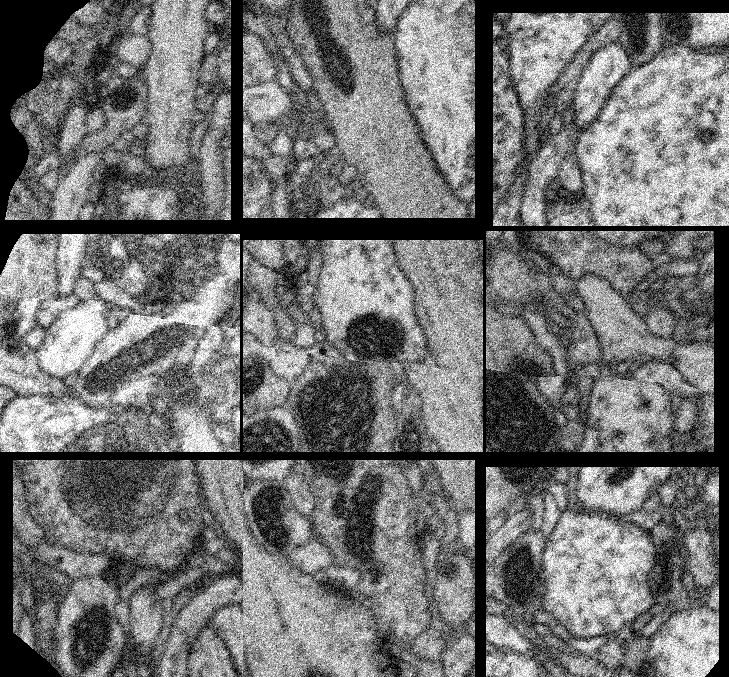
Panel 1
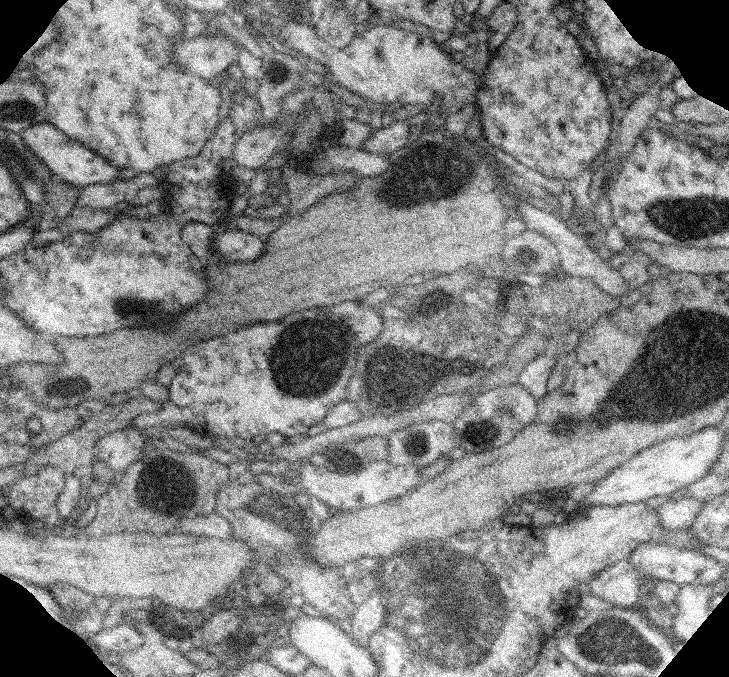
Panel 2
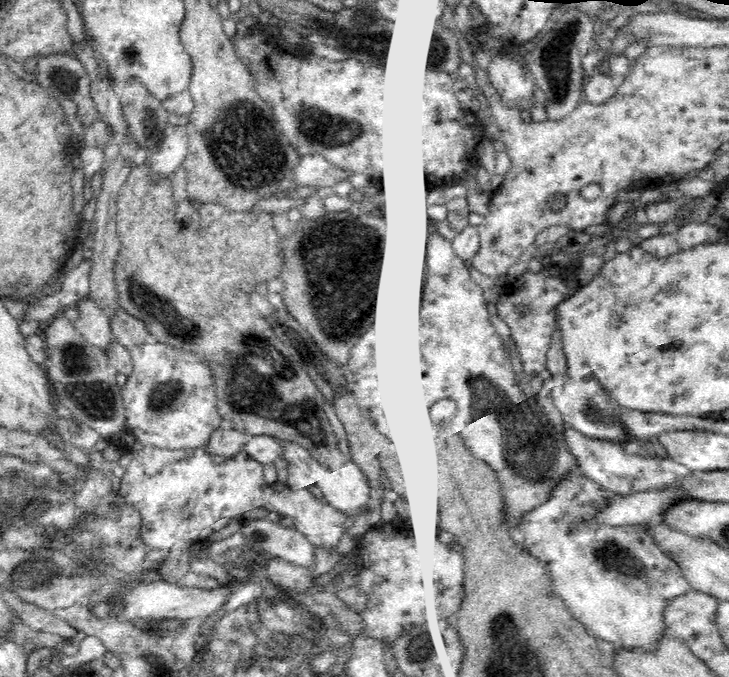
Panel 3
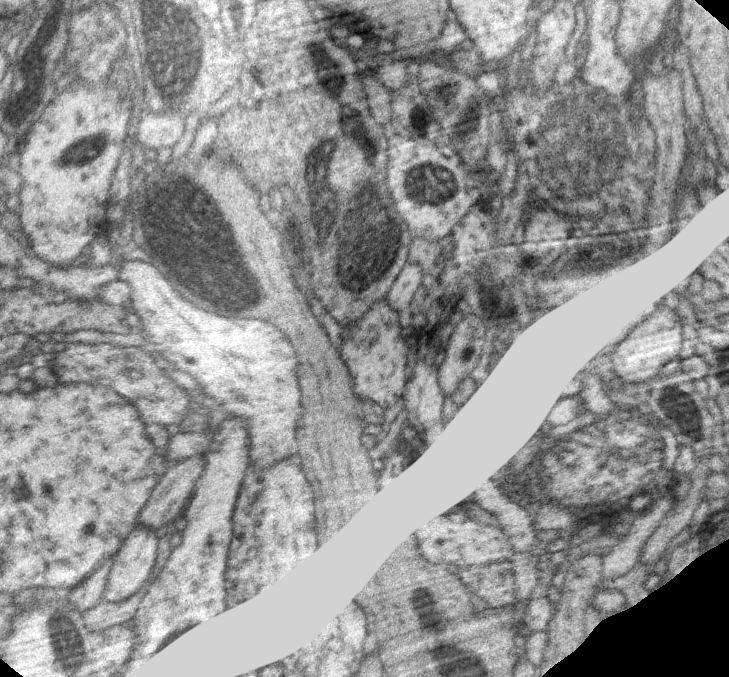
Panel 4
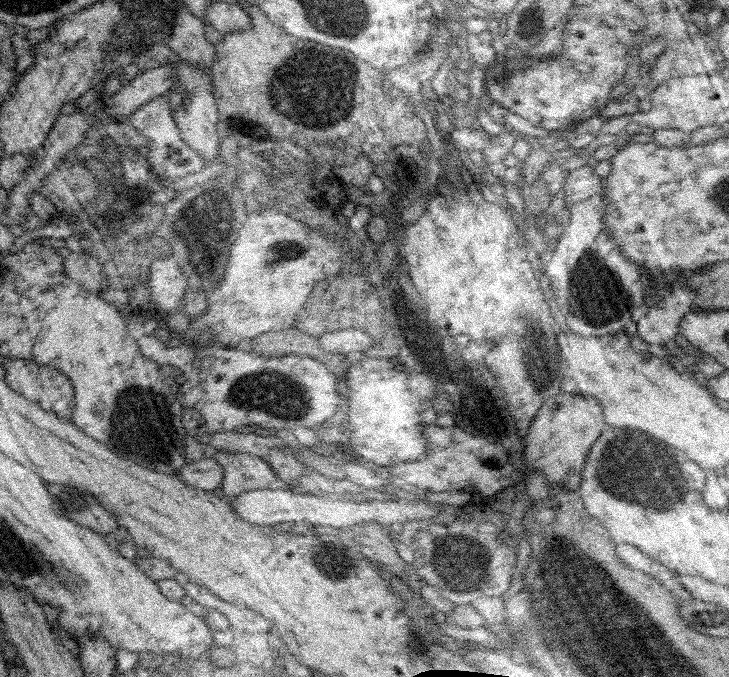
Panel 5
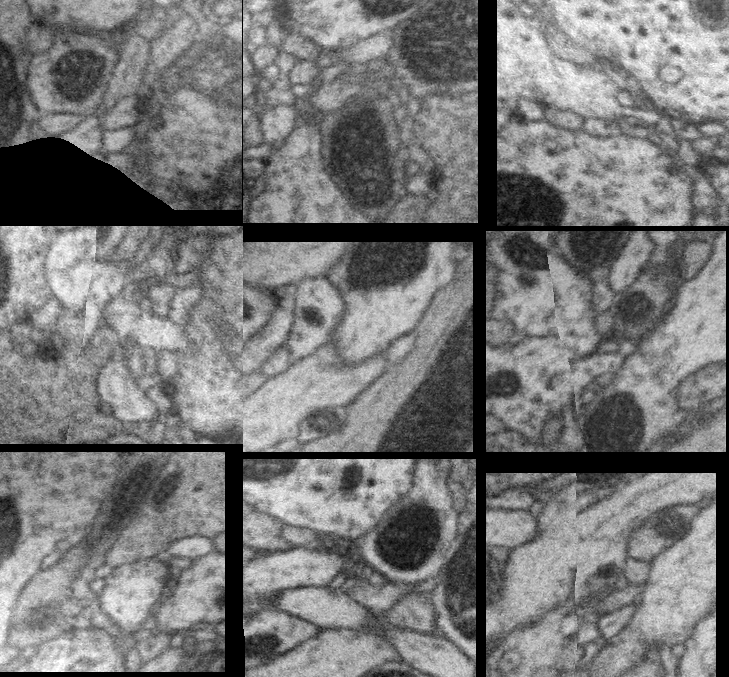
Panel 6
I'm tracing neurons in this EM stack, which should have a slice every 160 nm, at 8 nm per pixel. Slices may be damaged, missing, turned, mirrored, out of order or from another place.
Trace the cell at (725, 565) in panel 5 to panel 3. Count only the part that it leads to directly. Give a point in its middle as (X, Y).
(617, 577)

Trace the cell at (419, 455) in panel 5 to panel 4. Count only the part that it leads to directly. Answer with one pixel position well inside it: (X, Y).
(377, 359)

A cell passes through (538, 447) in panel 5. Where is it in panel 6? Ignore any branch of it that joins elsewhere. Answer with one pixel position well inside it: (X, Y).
(436, 657)

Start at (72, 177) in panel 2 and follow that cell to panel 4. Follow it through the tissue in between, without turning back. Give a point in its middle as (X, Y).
(131, 569)

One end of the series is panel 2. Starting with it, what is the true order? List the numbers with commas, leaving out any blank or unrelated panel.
2, 1, 4, 3, 6, 5

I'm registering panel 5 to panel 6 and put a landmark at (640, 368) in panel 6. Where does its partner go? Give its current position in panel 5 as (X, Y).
(118, 366)

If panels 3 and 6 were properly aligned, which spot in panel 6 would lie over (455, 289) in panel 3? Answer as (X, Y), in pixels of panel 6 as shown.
(294, 169)

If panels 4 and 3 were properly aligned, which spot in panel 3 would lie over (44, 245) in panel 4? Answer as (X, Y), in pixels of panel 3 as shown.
(478, 165)

